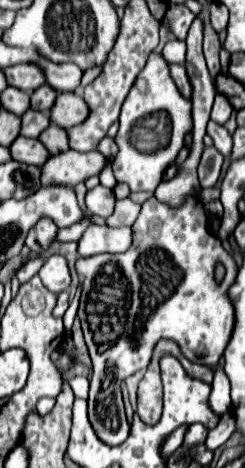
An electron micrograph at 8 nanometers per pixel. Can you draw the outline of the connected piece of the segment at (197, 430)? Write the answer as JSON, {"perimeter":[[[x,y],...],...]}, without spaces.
{"perimeter":[[[194,423],[194,425],[190,425],[188,427],[188,431],[186,431],[186,435],[184,435],[183,444],[188,449],[192,448],[196,444],[200,444],[203,440],[206,440],[208,431],[204,429],[204,425],[200,425],[200,423]]]}

